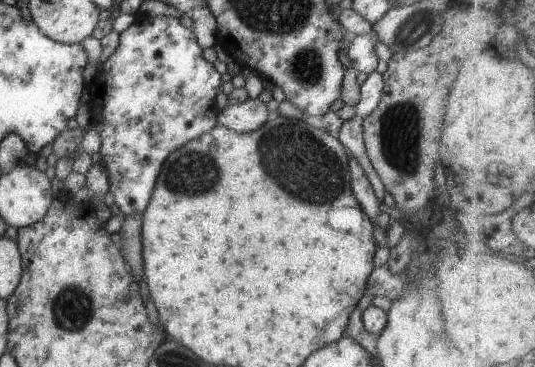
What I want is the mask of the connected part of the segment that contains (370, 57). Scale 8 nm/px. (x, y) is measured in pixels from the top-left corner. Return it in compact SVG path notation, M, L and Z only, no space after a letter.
M371 30L362 35L354 35L347 44L346 54L351 61L351 68L355 72L369 74L375 70L377 56L373 51L373 44L377 41L376 34Z

